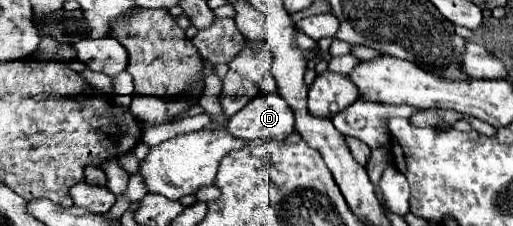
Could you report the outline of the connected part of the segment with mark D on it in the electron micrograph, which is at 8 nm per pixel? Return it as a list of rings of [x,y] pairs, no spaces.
[[[258,95],[230,117],[228,131],[238,139],[284,141],[294,131],[294,113],[280,95]]]

